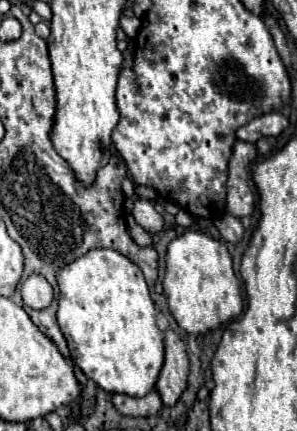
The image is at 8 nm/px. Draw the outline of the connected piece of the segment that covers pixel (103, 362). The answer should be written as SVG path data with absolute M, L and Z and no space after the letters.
M99 248L89 250L83 258L67 264L59 272L57 282L61 290L57 322L65 334L73 362L83 370L83 374L109 394L121 392L141 398L151 392L163 366L163 332L155 324L155 306L139 266L117 250Z

